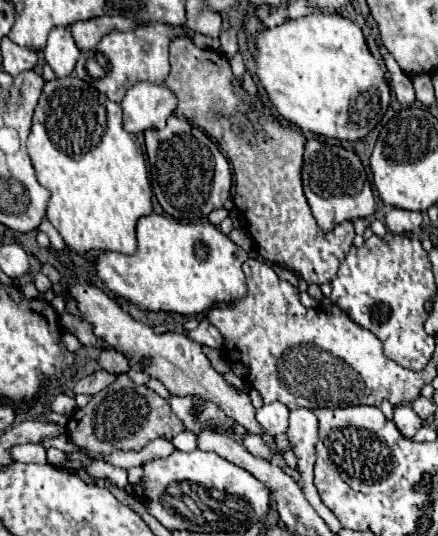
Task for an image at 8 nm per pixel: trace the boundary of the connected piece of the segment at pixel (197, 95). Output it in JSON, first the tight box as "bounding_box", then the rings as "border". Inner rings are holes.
{"bounding_box":[165,34,355,286],"border":[[[187,34],[171,40],[169,62],[171,72],[165,86],[177,96],[175,114],[209,134],[229,158],[235,174],[233,200],[247,218],[245,224],[257,252],[269,262],[291,268],[307,284],[321,286],[331,282],[353,244],[355,232],[353,222],[341,222],[333,232],[321,232],[321,228],[317,228],[301,188],[303,132],[275,122],[259,98],[249,98],[247,92],[243,92],[241,84],[233,78],[225,54],[197,48]]]}

